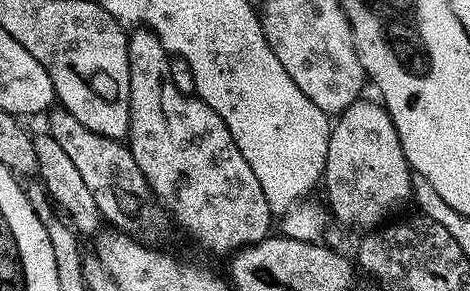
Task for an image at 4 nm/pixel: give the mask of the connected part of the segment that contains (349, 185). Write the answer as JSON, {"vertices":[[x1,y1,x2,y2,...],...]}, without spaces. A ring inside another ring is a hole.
{"vertices":[[365,100,348,105,332,122,323,178,330,214,345,225,358,225,361,231,380,226,396,205,410,200,413,187,411,170,391,115,380,100]]}

